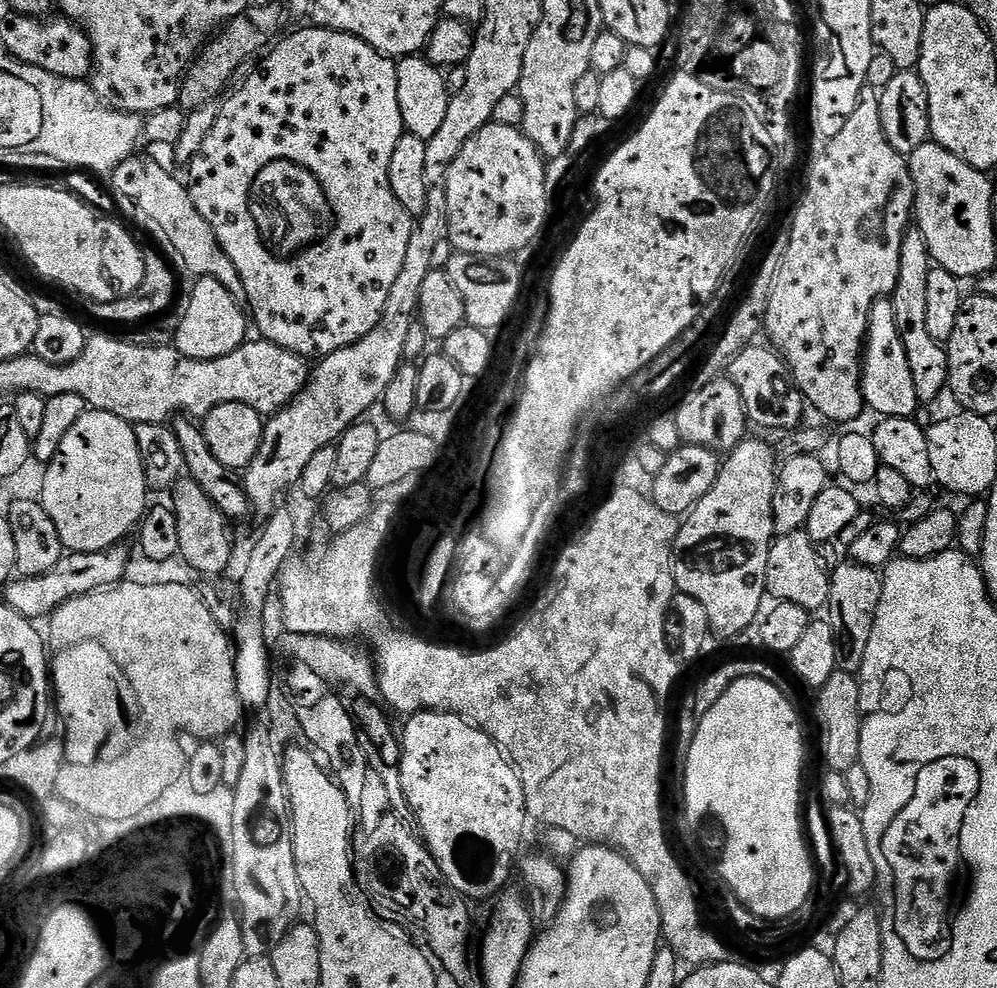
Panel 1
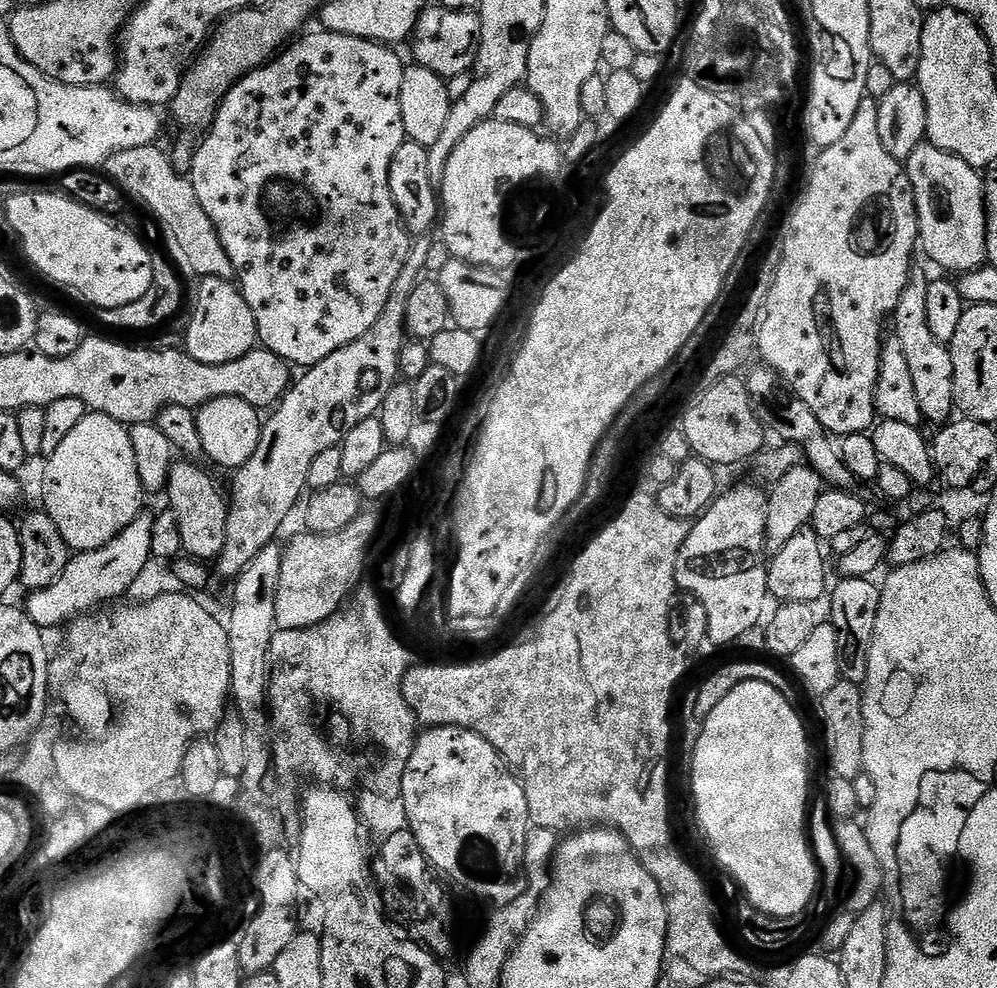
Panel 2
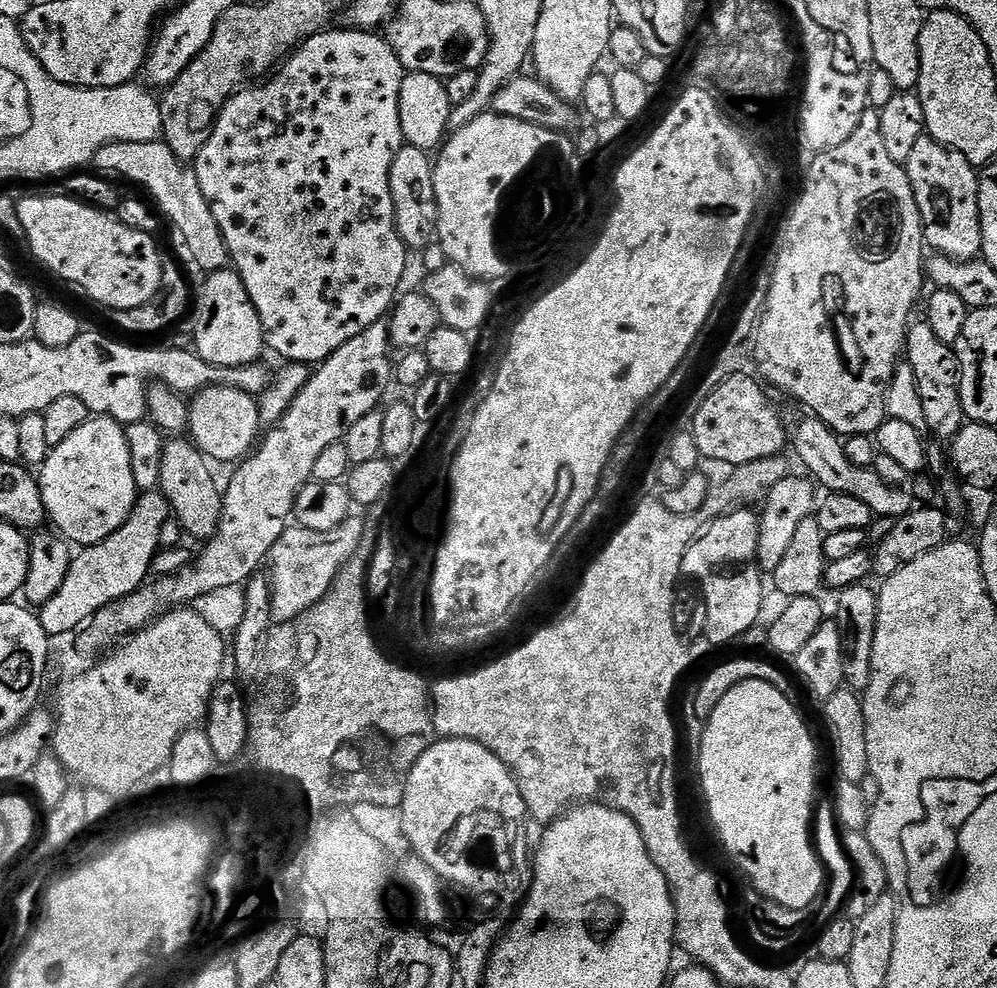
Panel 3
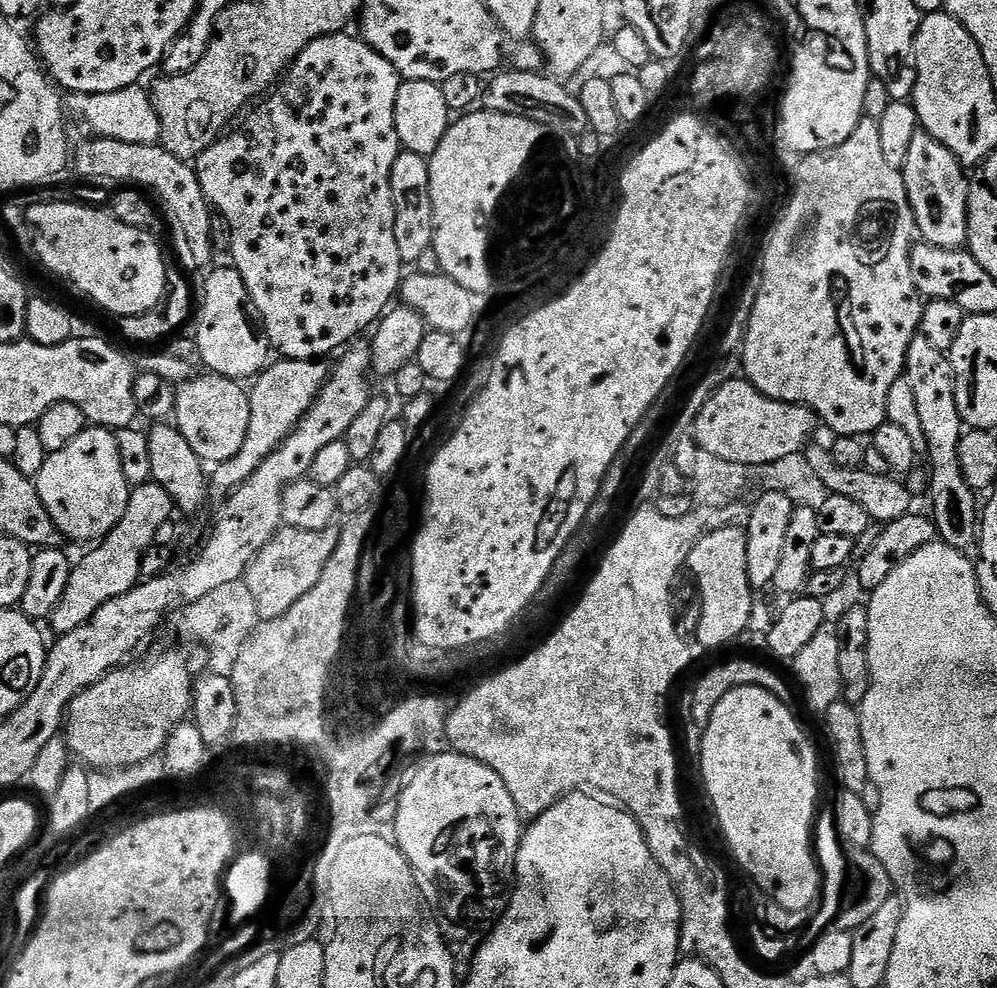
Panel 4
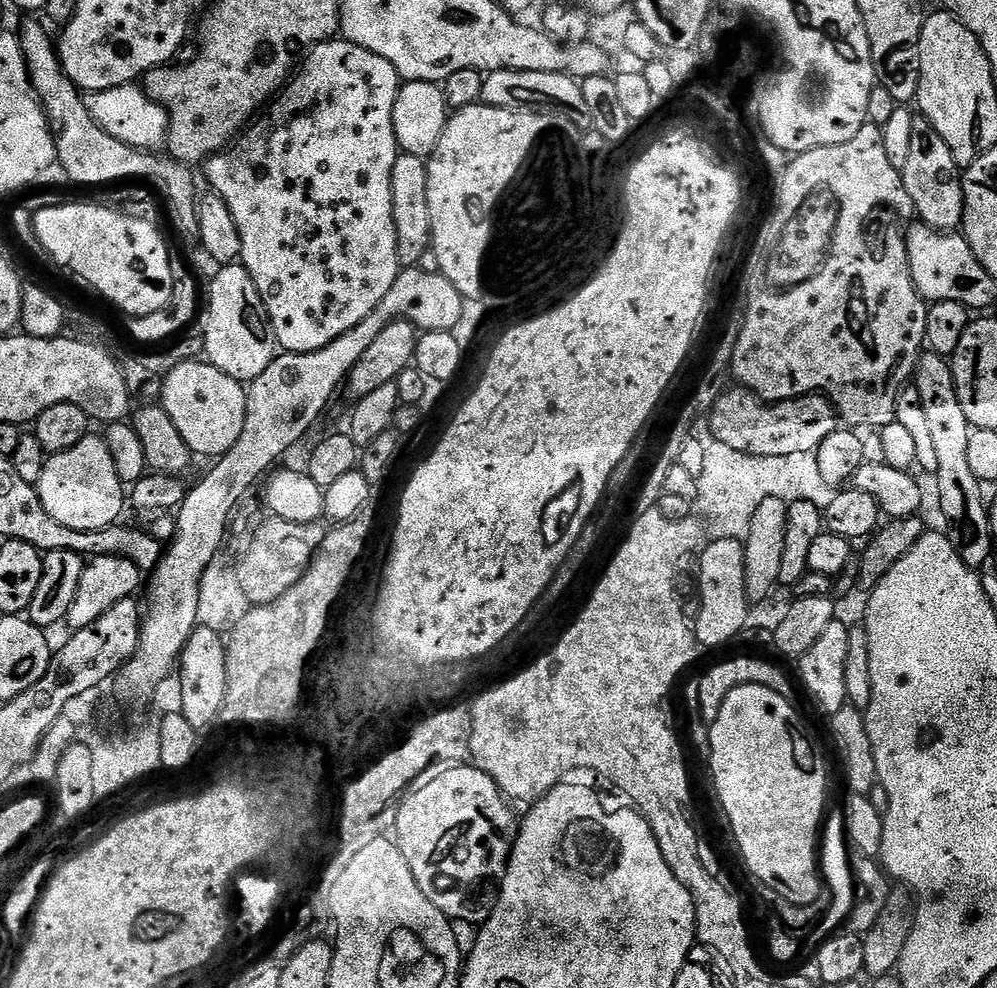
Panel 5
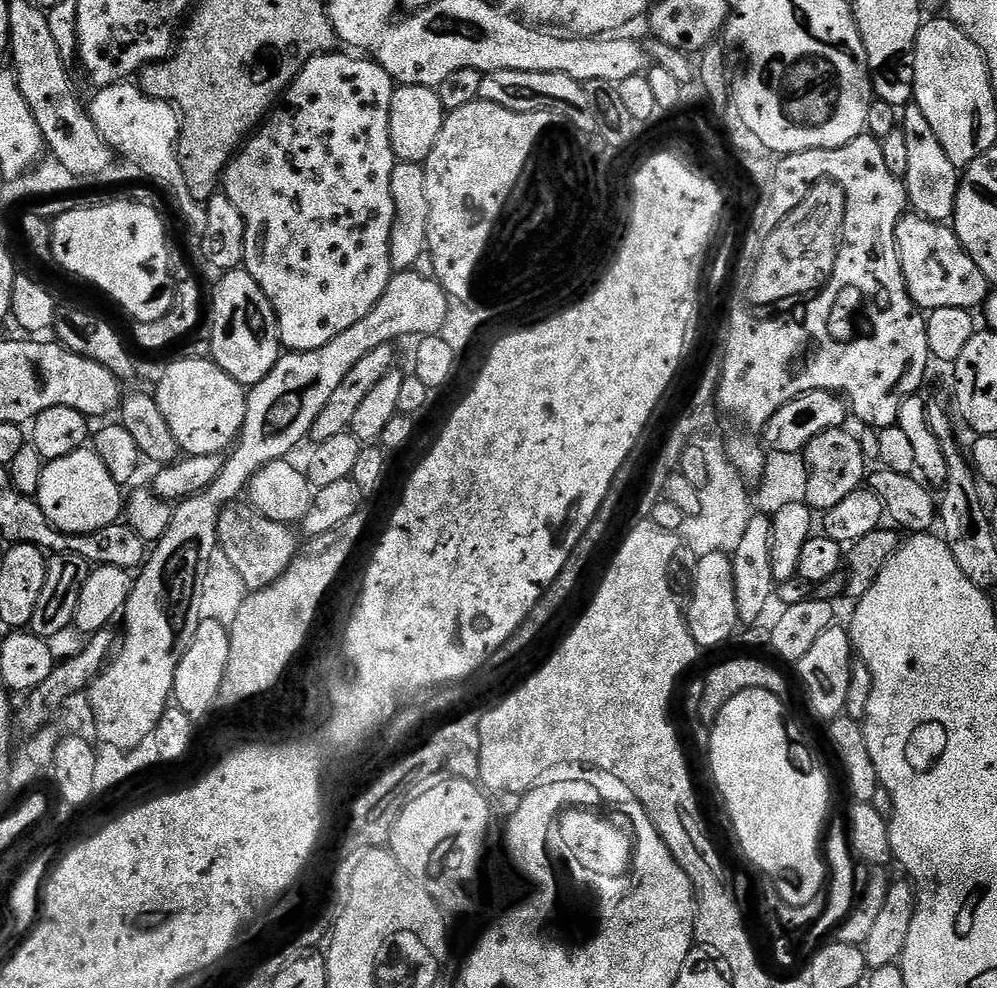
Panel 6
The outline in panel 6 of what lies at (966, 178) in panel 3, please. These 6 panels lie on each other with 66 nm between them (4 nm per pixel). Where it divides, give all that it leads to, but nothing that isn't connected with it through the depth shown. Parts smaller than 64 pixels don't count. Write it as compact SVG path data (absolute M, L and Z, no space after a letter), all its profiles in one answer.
M905 104L902 115L899 117L898 126L906 134L908 148L908 168L902 177L904 189L908 191L908 202L911 211L918 216L925 216L931 220L948 222L955 217L956 199L960 189L961 169L946 158L946 150L942 150L942 142L938 142L938 134L930 126L926 114L917 104Z

